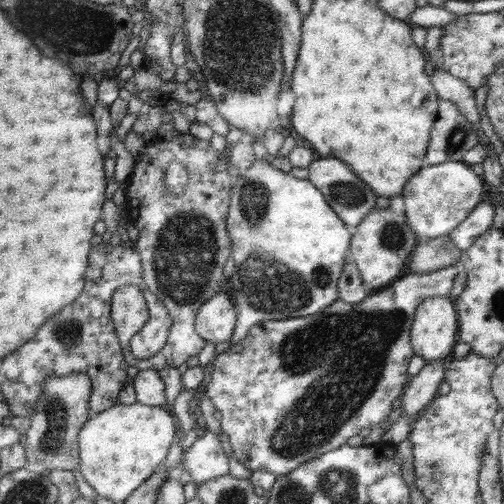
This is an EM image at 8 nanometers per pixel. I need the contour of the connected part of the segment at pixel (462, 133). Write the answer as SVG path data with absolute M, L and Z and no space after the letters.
M438 100L437 118L422 168L441 162L462 161L466 152L479 144L479 132L454 102Z

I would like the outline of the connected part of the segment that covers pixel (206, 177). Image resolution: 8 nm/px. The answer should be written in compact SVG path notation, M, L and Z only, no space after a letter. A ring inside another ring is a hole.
M180 130L180 134L171 142L160 138L147 144L147 152L137 160L135 171L131 174L126 190L126 199L130 203L130 217L133 224L139 229L139 240L137 251L143 256L144 278L147 279L148 286L154 291L160 300L170 309L174 324L168 344L162 352L152 358L136 358L132 346L134 337L151 320L151 311L144 291L134 284L121 286L114 295L113 313L114 322L120 334L121 344L124 345L125 358L137 367L140 371L177 369L186 364L192 357L198 356L198 352L204 346L204 339L195 329L195 318L199 314L199 309L208 301L212 295L216 294L222 284L224 284L224 264L226 258L230 256L230 240L226 236L226 218L228 218L228 201L230 194L230 174L228 174L229 144L223 153L218 153L212 148L210 142L198 140ZM182 161L191 171L191 182L188 192L176 196L169 192L165 186L165 175L170 163Z

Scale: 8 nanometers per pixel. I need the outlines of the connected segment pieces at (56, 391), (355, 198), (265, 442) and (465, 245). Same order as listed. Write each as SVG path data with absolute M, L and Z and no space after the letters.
M70 374L52 376L44 385L44 393L38 401L38 409L28 433L22 435L22 444L26 447L29 462L45 464L49 471L79 468L81 458L80 434L84 425L95 415L92 410L92 392L94 380L90 374Z
M323 158L310 163L308 181L324 195L326 202L336 211L344 224L358 226L364 216L368 216L376 206L376 194L356 174L352 173L348 164L336 158Z
M452 265L427 273L406 272L402 277L399 277L391 283L390 286L372 290L356 306L346 304L342 300L336 300L334 304L314 315L302 318L264 320L258 322L256 325L251 326L251 332L248 333L248 336L244 337L244 340L238 341L236 344L232 343L224 352L216 354L214 370L210 372L210 382L208 382L208 386L204 389L204 392L206 397L211 399L214 408L222 414L220 425L230 440L233 457L250 471L262 470L275 475L287 475L295 468L298 468L300 464L304 464L304 462L308 462L312 458L318 458L322 454L330 452L330 450L336 450L336 448L347 444L348 438L360 434L362 428L372 429L378 426L378 424L382 424L390 416L390 412L392 412L398 403L399 398L402 397L405 386L410 379L409 362L415 355L410 344L410 332L416 307L422 300L426 300L428 297L442 296L442 298L450 298L459 269L459 265Z
M480 201L448 235L459 250L467 250L476 238L492 227L494 216L496 216L496 207L492 202Z

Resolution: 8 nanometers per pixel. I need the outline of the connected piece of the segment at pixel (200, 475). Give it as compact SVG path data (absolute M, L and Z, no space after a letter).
M206 430L188 449L184 468L191 473L196 486L229 473L228 457L218 434Z

